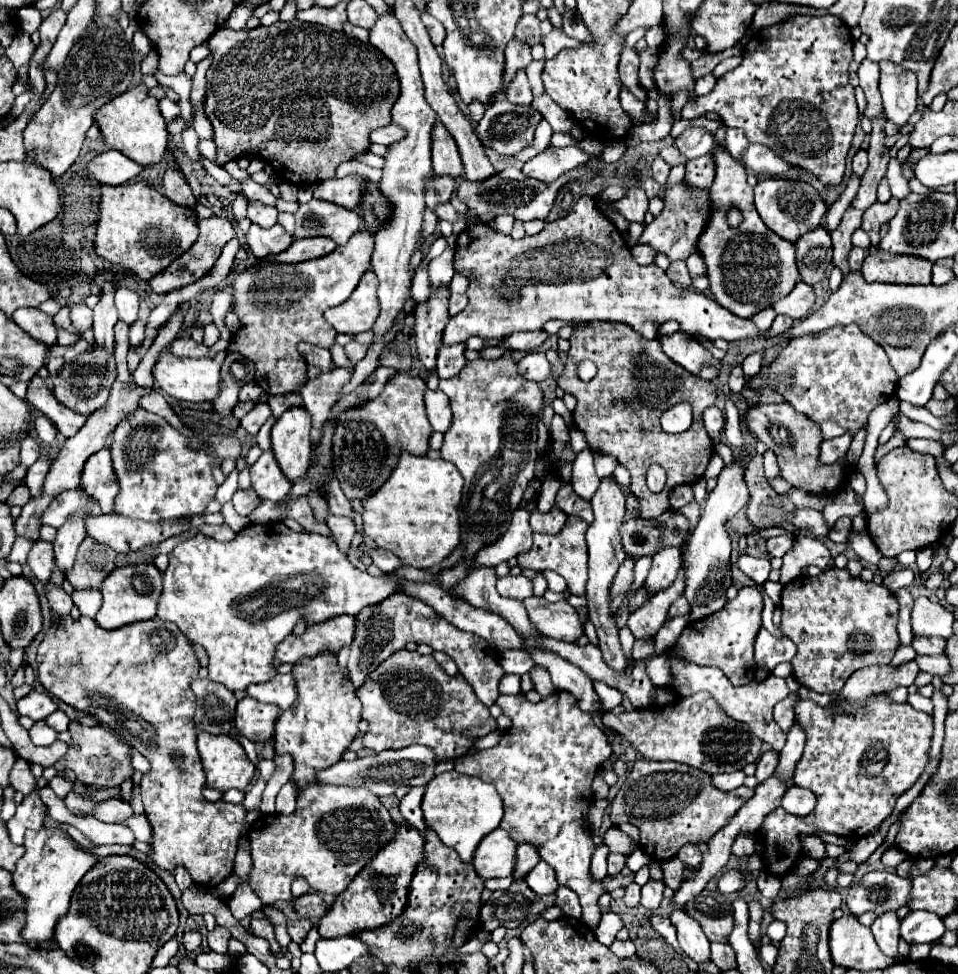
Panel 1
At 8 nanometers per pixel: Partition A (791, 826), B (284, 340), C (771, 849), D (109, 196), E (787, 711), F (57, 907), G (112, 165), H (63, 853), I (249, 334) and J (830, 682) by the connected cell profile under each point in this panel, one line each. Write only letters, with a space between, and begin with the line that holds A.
A C
B I
D
E
F H
G
J

